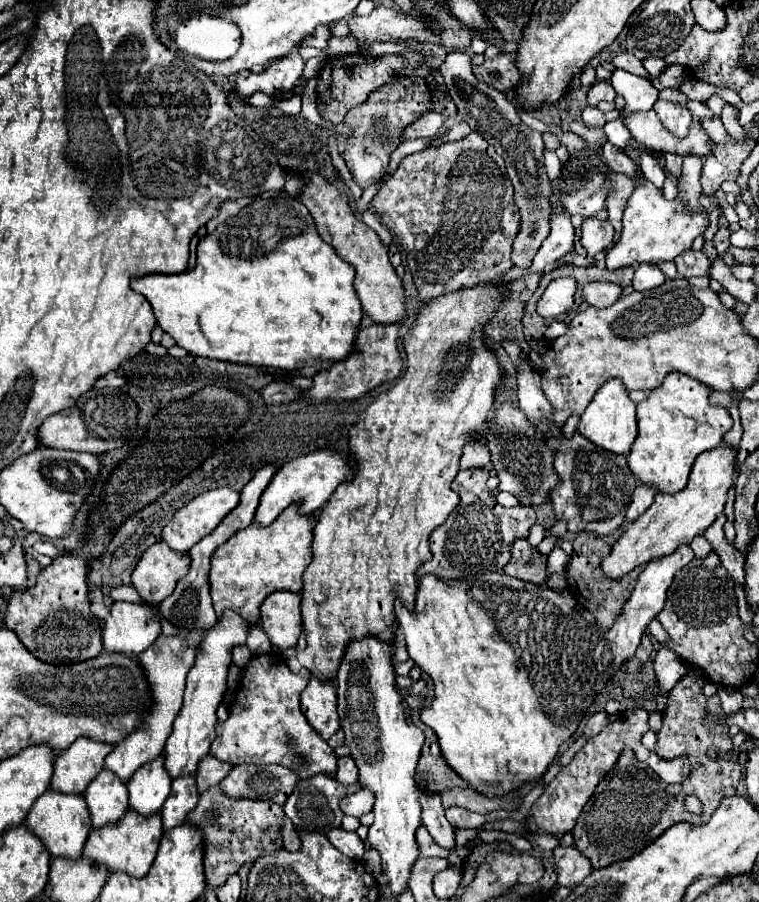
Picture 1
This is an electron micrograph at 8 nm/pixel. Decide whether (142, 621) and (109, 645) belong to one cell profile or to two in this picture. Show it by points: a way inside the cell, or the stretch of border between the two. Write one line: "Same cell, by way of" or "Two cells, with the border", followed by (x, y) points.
Same cell, by way of (125, 633)

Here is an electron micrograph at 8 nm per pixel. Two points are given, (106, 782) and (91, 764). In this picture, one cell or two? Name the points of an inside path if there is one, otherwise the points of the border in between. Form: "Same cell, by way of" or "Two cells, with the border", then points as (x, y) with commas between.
Two cells, with the border (84, 793), (86, 792), (88, 785), (90, 785), (90, 783), (98, 776), (98, 773), (101, 773), (105, 768)

